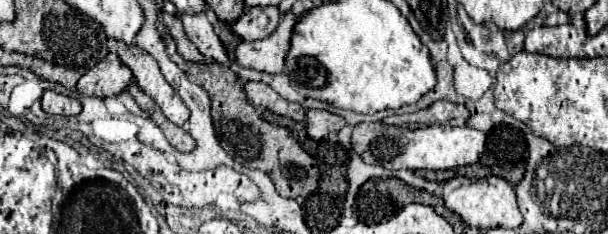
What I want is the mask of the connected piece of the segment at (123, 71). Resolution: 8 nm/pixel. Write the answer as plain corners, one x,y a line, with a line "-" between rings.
108,53
106,59
82,75
76,89
80,95
104,99
122,93
132,83
132,79
132,71
120,61
120,57
116,53

